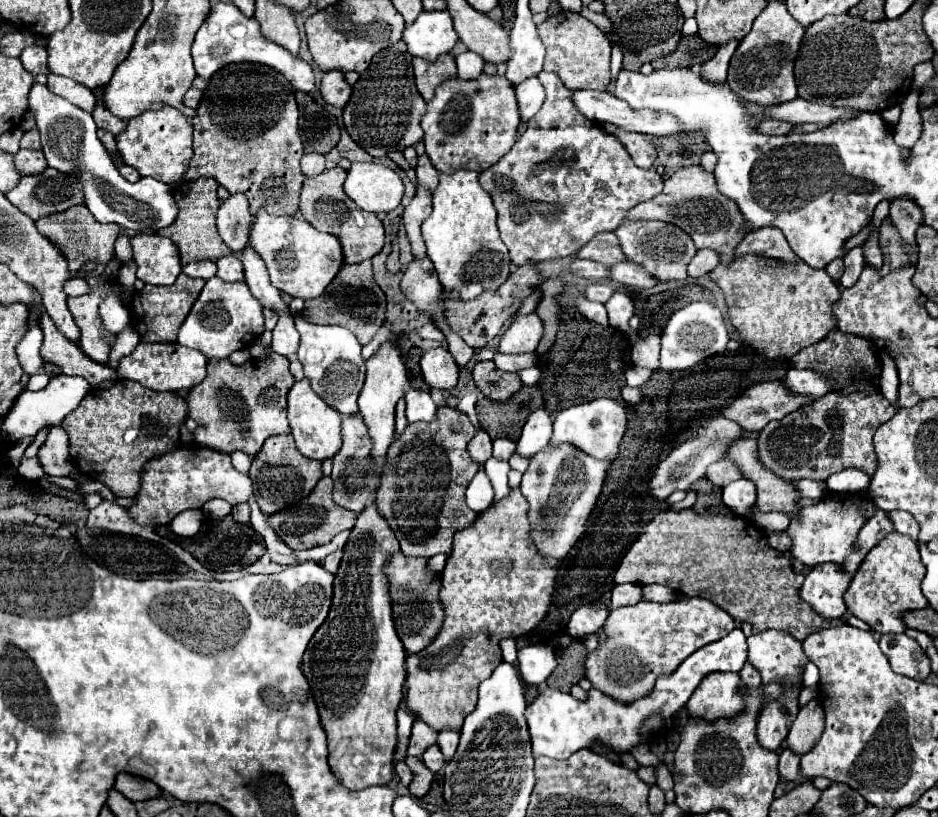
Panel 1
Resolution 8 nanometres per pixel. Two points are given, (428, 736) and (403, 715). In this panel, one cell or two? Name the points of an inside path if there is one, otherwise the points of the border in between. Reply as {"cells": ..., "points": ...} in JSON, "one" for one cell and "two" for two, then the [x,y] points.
{"cells":"two","points":[[405,755],[405,752],[408,749],[408,744],[410,743],[412,726],[415,722],[416,717]]}

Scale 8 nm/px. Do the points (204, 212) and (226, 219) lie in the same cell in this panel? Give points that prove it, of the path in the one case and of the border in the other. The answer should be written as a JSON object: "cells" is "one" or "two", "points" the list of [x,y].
{"cells":"two","points":[[221,201],[216,216],[217,229],[219,235],[221,236],[221,239],[223,239],[223,241],[226,243],[226,246],[232,251],[232,254]]}

